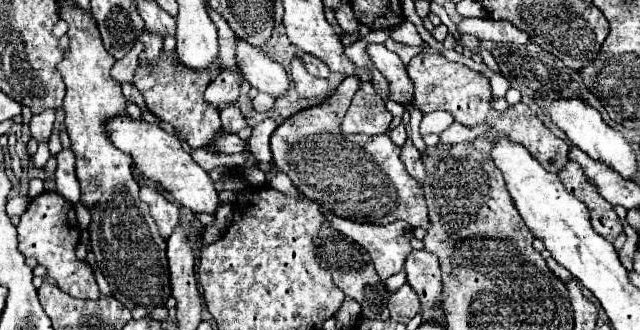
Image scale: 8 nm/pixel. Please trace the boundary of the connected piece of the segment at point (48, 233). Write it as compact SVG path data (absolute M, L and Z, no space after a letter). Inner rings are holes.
M42 192L36 196L26 212L20 216L18 224L18 250L28 258L36 258L40 266L48 270L48 276L56 282L56 286L68 292L74 298L98 298L100 290L96 278L92 274L90 264L80 262L74 254L80 240L80 226L74 214L74 206L70 204L70 228L68 228L68 202L62 200L56 192Z

